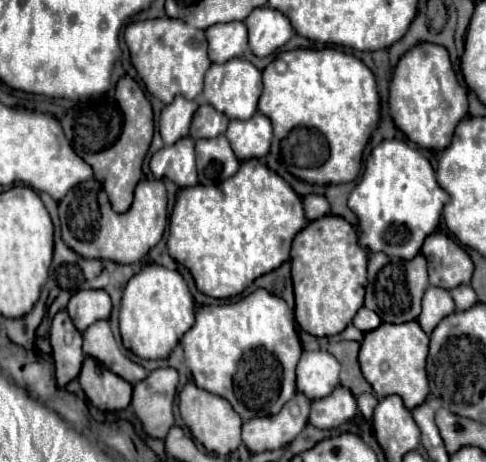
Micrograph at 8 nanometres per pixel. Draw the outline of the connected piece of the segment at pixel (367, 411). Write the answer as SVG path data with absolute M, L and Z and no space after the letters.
M362 393L360 397L356 397L356 401L358 401L360 413L362 413L366 419L370 419L370 417L372 417L372 411L374 411L374 407L376 407L376 403L378 403L378 397L374 397L372 393Z

